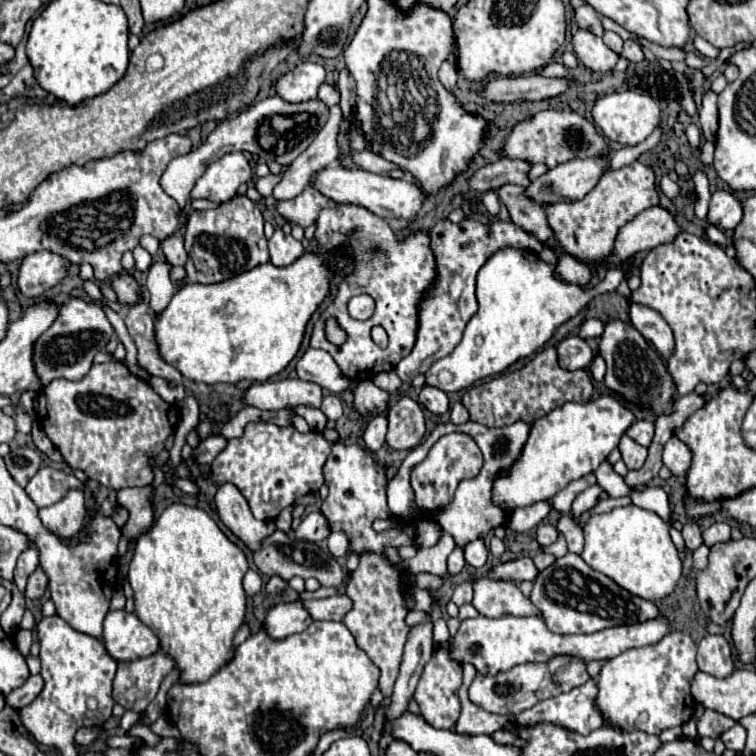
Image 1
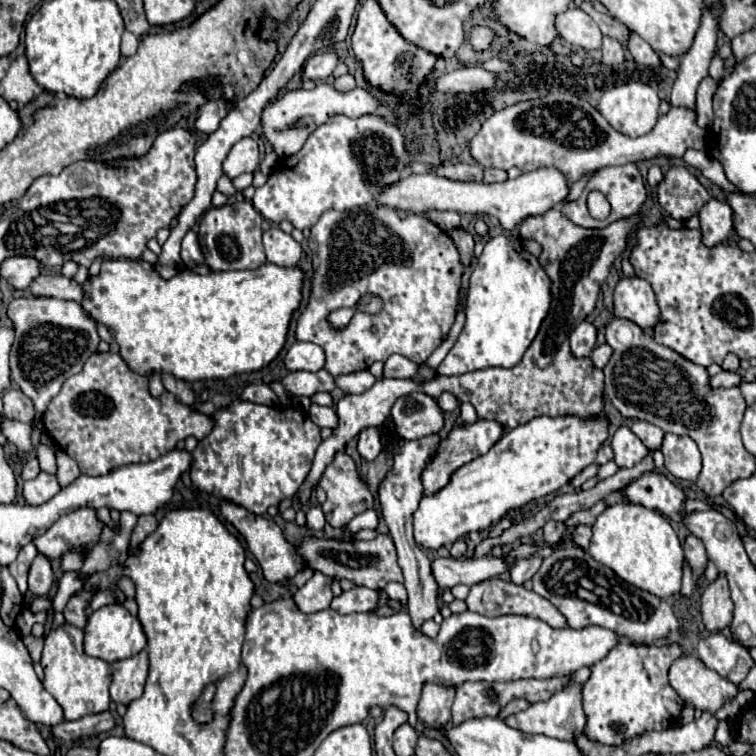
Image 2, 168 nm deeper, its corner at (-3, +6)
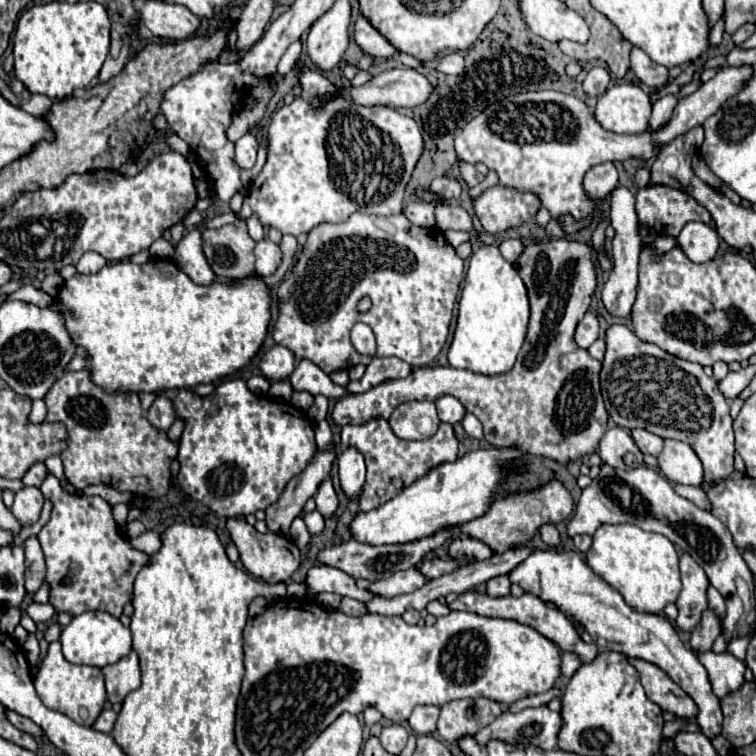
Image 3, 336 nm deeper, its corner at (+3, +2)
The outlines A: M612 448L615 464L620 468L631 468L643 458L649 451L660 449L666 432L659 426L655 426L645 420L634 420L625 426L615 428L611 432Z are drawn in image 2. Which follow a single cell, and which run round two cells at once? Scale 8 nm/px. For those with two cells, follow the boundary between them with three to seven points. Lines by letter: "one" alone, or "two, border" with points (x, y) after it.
A: two, border (629, 423), (630, 429), (650, 450)

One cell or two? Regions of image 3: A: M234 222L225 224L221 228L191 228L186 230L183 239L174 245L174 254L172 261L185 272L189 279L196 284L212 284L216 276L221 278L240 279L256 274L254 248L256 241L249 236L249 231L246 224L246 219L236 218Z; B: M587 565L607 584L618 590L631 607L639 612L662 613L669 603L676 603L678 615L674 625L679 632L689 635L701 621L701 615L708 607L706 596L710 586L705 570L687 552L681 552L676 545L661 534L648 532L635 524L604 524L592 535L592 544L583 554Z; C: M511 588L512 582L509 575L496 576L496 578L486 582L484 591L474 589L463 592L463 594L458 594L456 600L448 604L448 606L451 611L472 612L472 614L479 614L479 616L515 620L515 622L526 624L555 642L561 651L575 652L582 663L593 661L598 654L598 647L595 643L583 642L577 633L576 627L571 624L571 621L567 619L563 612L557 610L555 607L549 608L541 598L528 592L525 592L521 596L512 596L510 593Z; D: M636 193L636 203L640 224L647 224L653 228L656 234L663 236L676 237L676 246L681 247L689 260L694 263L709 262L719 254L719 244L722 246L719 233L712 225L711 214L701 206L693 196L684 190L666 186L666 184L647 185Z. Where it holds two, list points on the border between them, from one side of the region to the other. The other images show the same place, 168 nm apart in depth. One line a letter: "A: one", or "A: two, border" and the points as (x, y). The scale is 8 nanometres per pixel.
A: two, border (201, 228), (202, 253), (208, 266), (216, 275)
B: two, border (680, 554), (678, 567), (681, 588), (676, 597), (676, 602)
C: two, border (485, 590), (494, 596), (509, 594)
D: two, border (711, 223), (692, 220), (675, 236)

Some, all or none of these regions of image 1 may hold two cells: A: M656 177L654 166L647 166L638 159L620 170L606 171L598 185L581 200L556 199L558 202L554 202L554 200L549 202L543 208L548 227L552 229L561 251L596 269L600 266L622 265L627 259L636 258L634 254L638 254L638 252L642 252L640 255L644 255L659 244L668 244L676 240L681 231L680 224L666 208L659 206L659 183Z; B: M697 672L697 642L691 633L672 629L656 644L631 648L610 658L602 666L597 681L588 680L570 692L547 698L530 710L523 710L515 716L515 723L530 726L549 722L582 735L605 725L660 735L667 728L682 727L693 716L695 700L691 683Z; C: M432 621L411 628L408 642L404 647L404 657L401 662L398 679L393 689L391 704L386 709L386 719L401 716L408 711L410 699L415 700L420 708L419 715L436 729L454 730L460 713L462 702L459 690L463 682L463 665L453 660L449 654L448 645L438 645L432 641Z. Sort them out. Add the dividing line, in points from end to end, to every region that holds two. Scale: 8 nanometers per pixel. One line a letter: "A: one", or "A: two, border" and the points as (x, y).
A: two, border (658, 206), (648, 207), (618, 231), (614, 252), (608, 259), (609, 264)
B: two, border (597, 681), (595, 704), (601, 711), (607, 724)
C: two, border (436, 646), (421, 671), (412, 694), (413, 698)

